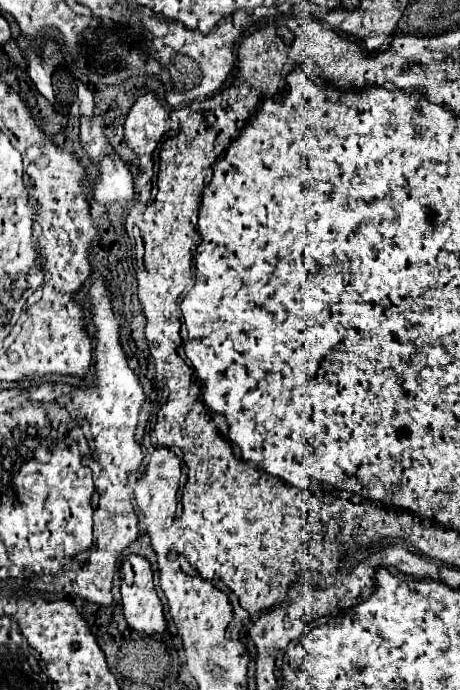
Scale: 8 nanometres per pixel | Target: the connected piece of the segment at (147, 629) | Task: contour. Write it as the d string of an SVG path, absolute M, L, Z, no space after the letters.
M130 554L128 560L134 570L134 584L126 586L122 580L122 608L126 622L136 632L162 634L166 630L166 618L154 590L150 562L138 554Z

